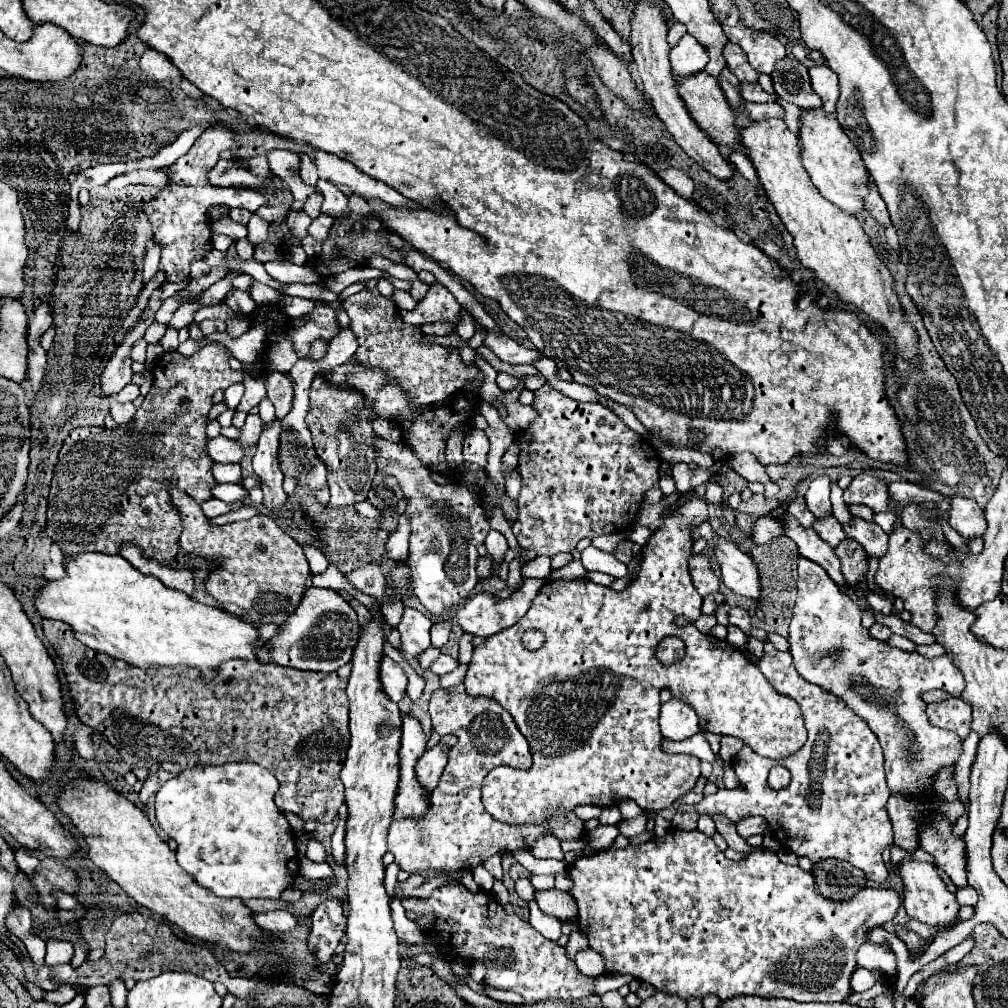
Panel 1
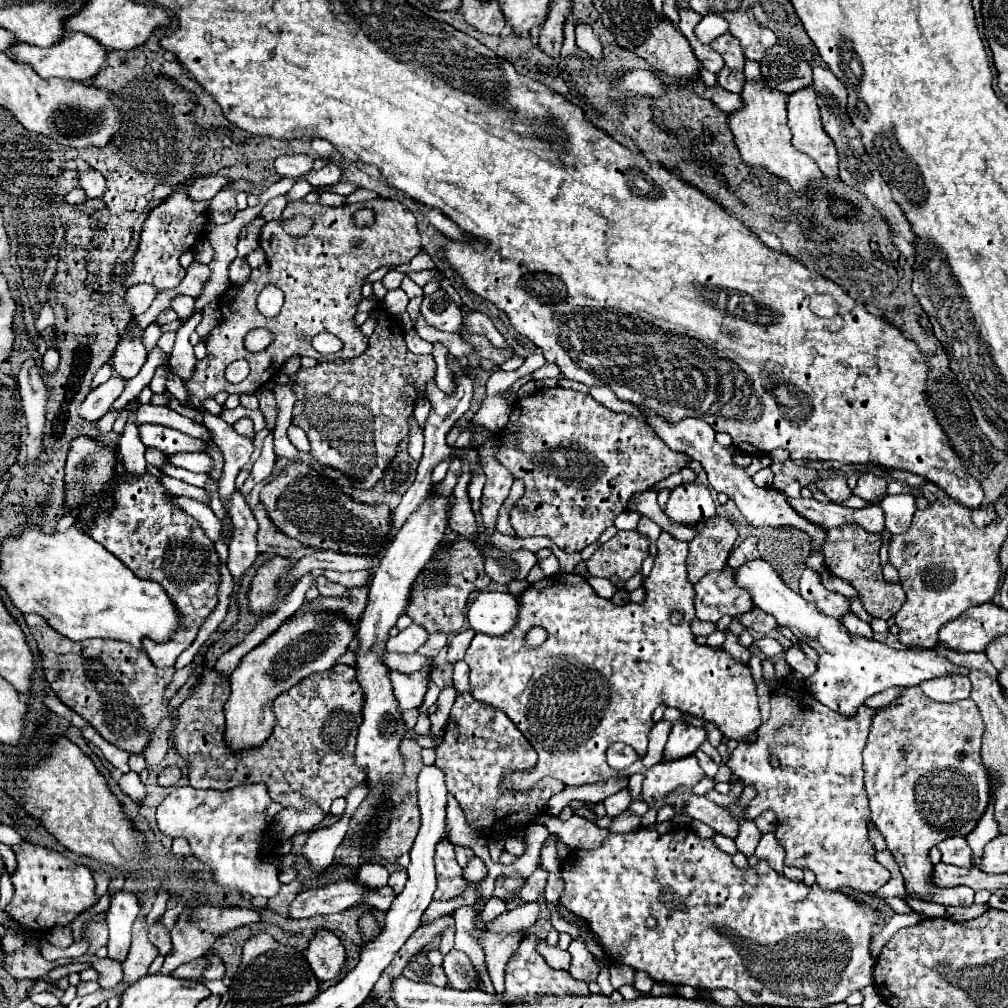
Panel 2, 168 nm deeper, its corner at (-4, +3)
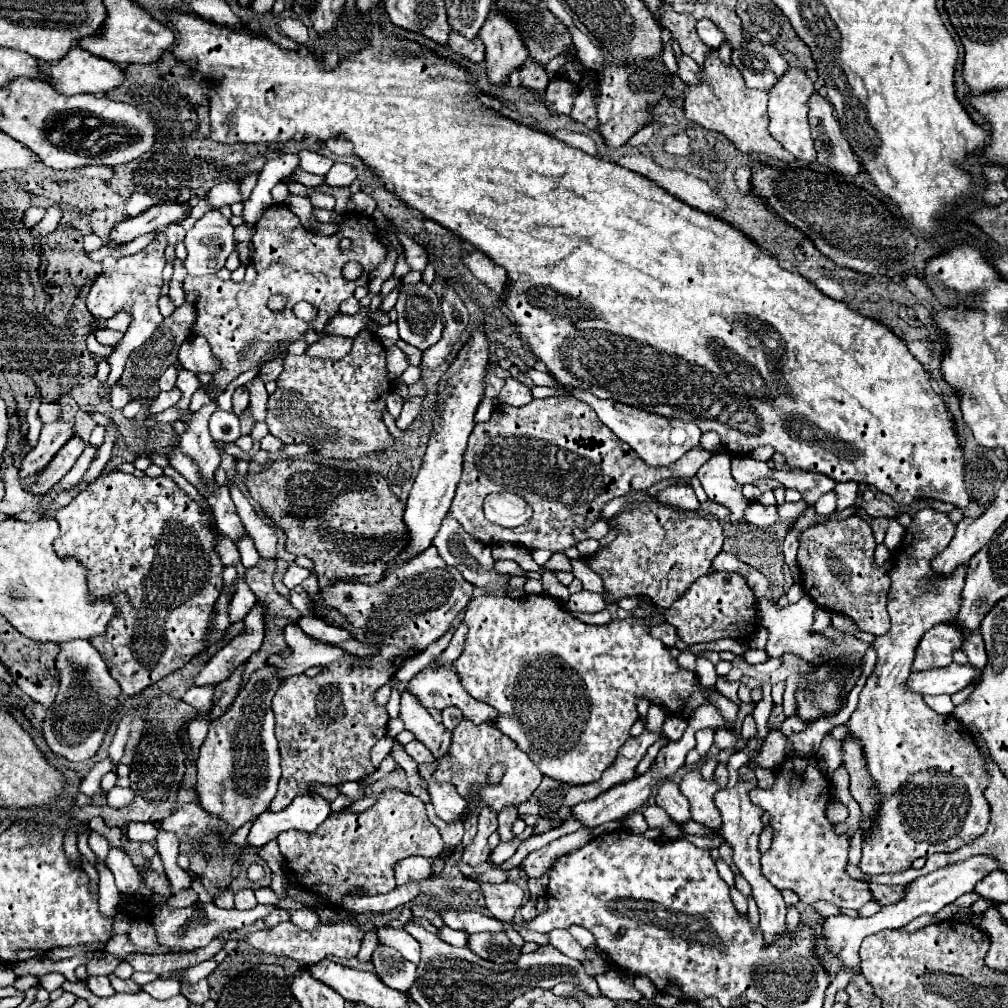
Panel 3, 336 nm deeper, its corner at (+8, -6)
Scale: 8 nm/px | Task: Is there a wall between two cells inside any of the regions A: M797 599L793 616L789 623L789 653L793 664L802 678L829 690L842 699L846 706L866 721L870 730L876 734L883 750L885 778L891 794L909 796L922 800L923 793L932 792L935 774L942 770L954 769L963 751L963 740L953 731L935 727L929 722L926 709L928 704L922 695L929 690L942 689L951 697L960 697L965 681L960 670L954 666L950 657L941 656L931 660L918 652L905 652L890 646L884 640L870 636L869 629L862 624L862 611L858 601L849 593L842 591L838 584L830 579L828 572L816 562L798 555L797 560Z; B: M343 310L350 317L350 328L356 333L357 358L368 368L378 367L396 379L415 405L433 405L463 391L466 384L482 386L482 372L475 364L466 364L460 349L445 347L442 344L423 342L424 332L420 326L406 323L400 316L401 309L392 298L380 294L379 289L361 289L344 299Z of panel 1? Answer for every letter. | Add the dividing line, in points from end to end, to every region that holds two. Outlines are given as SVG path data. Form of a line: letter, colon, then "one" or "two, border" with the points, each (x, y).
A: one
B: one

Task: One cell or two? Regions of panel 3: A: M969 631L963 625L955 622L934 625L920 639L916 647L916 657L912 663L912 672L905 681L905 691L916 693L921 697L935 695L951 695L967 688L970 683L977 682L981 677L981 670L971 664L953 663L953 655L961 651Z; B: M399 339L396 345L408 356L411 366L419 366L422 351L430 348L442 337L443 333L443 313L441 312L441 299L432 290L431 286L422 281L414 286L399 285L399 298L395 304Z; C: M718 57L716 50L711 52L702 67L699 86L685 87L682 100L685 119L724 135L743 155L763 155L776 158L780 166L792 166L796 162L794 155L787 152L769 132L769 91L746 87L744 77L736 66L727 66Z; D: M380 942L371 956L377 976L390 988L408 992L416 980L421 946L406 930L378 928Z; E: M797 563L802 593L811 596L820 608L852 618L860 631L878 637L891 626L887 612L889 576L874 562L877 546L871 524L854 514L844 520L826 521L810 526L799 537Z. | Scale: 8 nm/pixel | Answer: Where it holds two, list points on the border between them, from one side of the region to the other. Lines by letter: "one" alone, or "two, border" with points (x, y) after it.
A: two, border (953, 663), (942, 667), (913, 671)
B: two, border (399, 339), (404, 339), (422, 350)
C: one
D: two, border (380, 944), (394, 947), (408, 960), (417, 965)
E: one

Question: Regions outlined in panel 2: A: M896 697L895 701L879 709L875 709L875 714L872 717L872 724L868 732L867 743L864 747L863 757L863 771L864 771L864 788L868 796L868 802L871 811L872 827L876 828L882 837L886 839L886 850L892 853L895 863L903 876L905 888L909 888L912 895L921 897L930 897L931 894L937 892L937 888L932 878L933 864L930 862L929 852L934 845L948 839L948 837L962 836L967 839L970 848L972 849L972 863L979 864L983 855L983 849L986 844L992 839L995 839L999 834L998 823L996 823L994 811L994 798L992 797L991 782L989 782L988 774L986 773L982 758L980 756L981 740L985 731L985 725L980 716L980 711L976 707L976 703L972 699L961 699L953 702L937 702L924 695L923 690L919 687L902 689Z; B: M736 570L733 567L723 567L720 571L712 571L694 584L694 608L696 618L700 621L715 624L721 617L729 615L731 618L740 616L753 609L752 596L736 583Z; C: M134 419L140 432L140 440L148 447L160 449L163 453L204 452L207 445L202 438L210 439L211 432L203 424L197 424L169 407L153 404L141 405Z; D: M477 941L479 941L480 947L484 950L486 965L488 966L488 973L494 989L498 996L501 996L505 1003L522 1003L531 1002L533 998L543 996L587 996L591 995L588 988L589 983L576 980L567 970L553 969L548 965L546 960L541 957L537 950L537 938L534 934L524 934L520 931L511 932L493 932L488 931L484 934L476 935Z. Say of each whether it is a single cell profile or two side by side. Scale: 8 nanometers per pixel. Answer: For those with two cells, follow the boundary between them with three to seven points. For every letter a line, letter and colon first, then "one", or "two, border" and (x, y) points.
A: two, border (992, 797), (975, 826), (965, 838)
B: one
C: two, border (138, 426), (145, 422), (163, 424), (191, 436), (201, 438)
D: two, border (525, 936), (517, 944), (516, 949), (505, 963), (504, 989), (501, 996)

